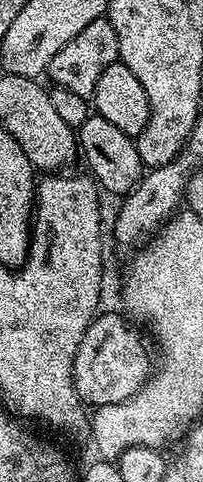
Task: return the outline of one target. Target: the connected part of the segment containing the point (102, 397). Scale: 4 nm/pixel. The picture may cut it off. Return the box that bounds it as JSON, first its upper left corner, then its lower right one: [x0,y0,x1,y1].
[74,311,154,409]

